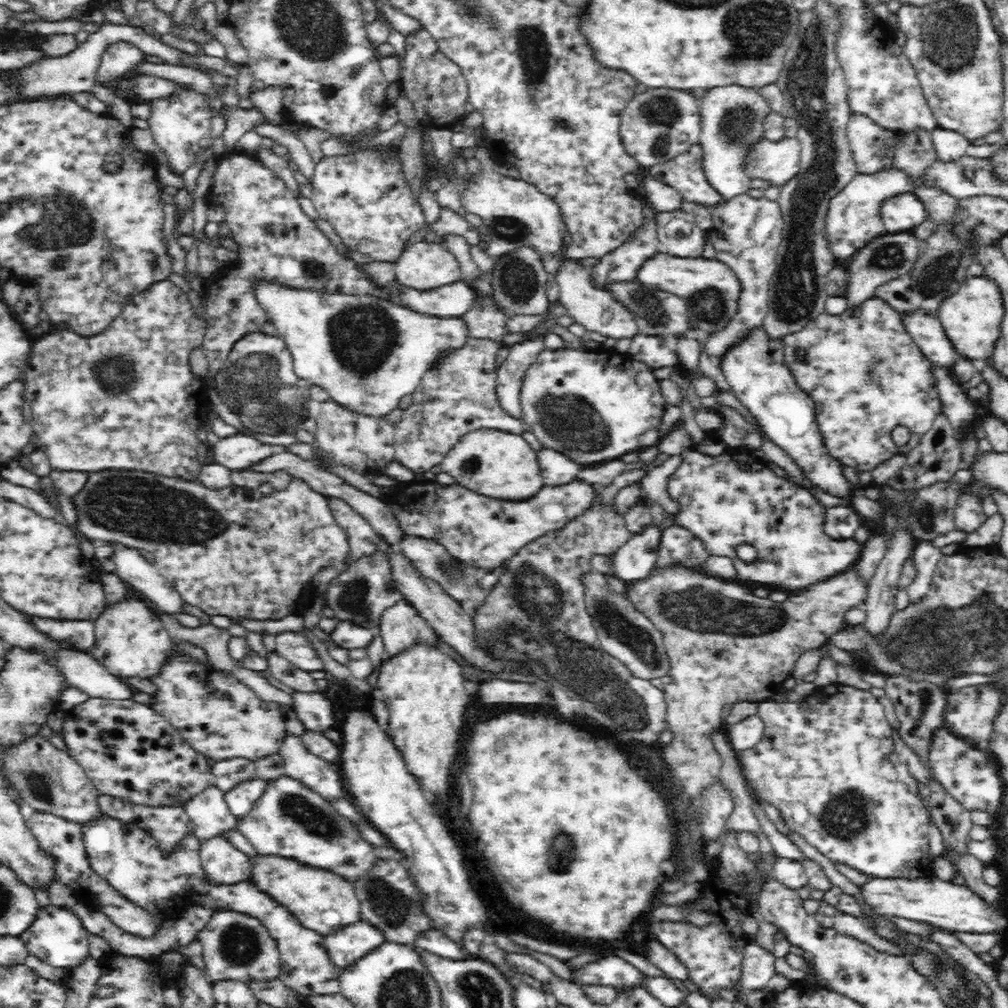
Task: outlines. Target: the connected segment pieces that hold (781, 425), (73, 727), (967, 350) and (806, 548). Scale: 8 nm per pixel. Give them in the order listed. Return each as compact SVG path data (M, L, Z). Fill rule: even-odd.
M763 324L747 327L734 342L726 346L722 356L718 361L731 392L748 409L748 412L756 418L763 433L772 441L783 448L804 470L807 477L814 483L824 488L824 491L836 497L850 499L849 491L854 488L842 473L842 464L832 458L822 446L819 440L819 432L815 414L815 400L811 394L802 390L802 387L795 381L795 376L791 373L789 366L785 363L785 342L781 338L774 338L765 329Z
M91 695L88 700L72 706L70 710L65 711L64 722L62 722L62 732L64 749L68 754L73 755L79 763L81 763L83 770L86 772L88 779L92 781L95 788L102 794L112 794L126 802L144 806L182 806L186 804L189 798L194 794L198 794L212 786L211 764L209 758L194 750L188 743L180 736L180 733L168 722L157 710L154 710L150 705L144 702L138 702L131 697L128 698L106 698L105 695Z
M982 275L966 277L954 293L940 300L934 314L958 359L970 362L986 360L995 352L995 346L1001 338L1004 309L1002 296L991 280Z
M694 449L686 450L680 455L683 461L670 476L666 486L670 498L678 504L678 512L665 512L665 518L672 518L673 526L683 527L702 541L709 555L730 558L740 580L762 584L770 591L803 593L809 589L808 586L817 585L828 577L845 572L860 560L863 543L854 538L836 540L826 534L823 525L828 509L808 489L794 485L786 477L777 476L772 469L762 466L760 462L722 462L716 456L708 456ZM742 542L751 543L758 549L757 558L750 564L740 560L735 553Z

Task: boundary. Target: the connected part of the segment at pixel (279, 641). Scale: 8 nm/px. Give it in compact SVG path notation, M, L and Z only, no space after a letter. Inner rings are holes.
M299 631L282 632L275 636L276 653L293 662L298 668L307 670L323 670L322 658L312 647L310 640Z

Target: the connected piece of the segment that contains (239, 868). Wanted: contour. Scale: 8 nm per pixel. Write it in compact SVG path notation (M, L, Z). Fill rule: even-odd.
M226 833L216 834L199 843L199 857L209 878L216 878L229 887L253 874L253 861L238 850L236 843Z

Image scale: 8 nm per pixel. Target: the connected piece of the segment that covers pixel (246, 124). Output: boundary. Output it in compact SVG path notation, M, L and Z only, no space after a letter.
M223 106L221 113L226 121L225 129L221 135L225 151L234 151L235 144L246 132L252 130L256 124L266 121L257 108L242 110L239 106Z

